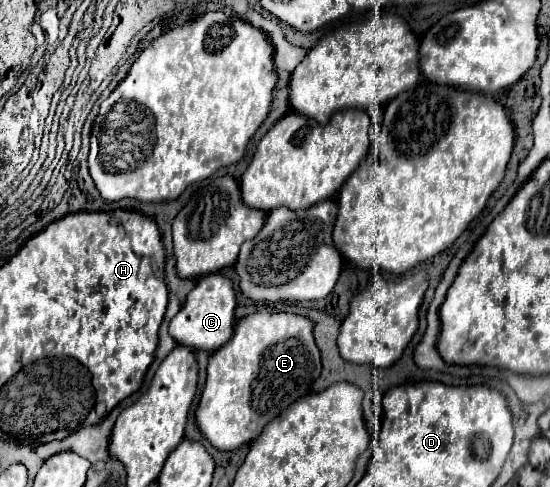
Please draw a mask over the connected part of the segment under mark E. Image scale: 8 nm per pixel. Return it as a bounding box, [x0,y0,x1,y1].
[196,313,320,451]

